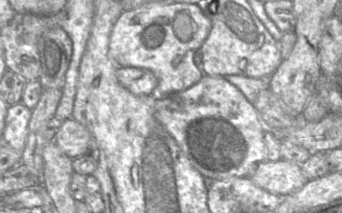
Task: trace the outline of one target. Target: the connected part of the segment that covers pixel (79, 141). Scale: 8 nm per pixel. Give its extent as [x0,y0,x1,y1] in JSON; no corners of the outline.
[53,118,92,160]

